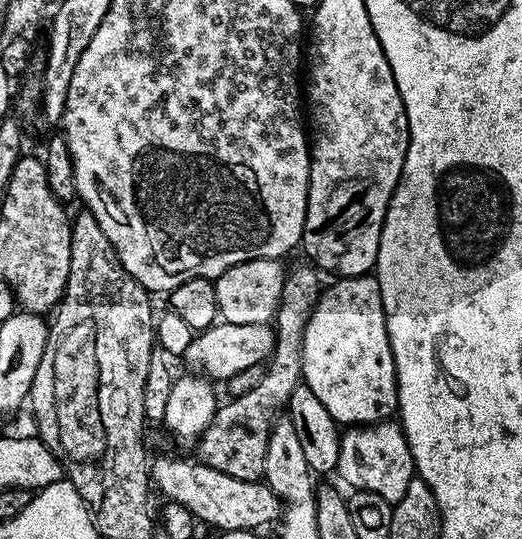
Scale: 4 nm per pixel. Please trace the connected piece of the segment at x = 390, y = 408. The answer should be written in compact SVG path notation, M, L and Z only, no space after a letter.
M366 274L363 276L346 276L336 281L324 289L317 298L317 305L313 307L313 313L309 315L309 320L305 323L305 332L301 335L301 375L303 383L311 390L315 390L315 395L319 397L319 402L323 402L323 406L327 406L327 410L337 419L338 425L341 426L364 426L367 424L376 424L385 422L390 419L389 416L398 411L397 407L397 367L393 361L393 351L391 350L391 342L387 334L387 326L385 325L385 307L381 301L381 286L377 282L376 275Z

